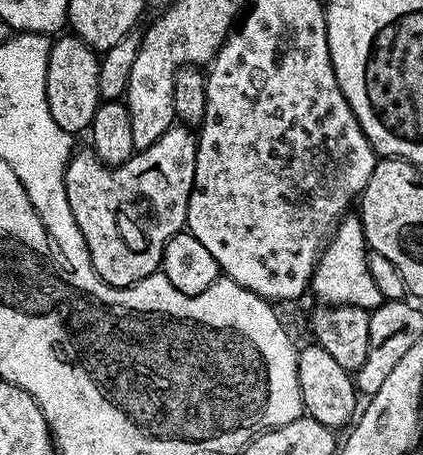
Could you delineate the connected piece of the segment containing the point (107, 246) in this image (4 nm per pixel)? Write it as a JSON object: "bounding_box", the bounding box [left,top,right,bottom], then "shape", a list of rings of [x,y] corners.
{"bounding_box":[66,125,198,287],"shape":[[[172,125],[155,143],[148,145],[148,149],[135,151],[128,161],[118,167],[101,163],[94,150],[85,150],[75,150],[66,167],[66,196],[72,209],[72,217],[76,217],[76,225],[80,225],[84,245],[98,276],[113,287],[133,287],[135,283],[155,274],[161,268],[164,245],[168,245],[168,241],[177,231],[186,227],[198,140],[189,126]]]}

